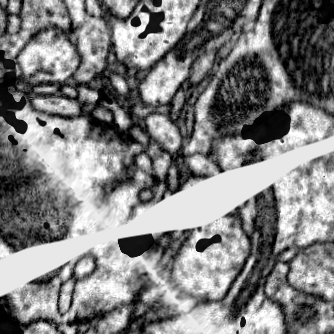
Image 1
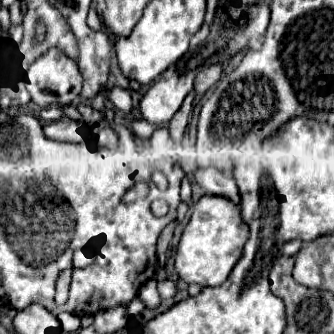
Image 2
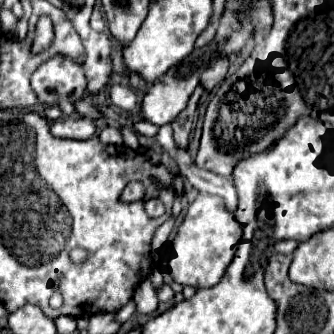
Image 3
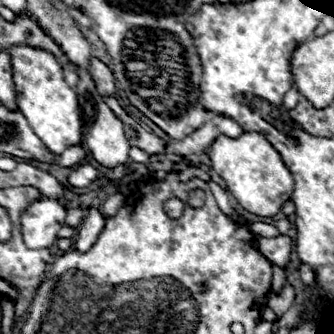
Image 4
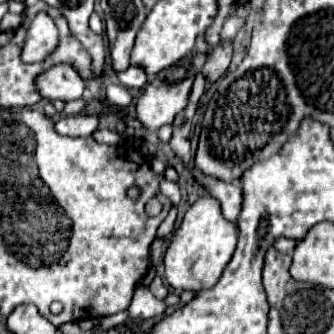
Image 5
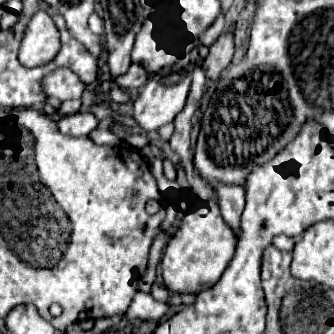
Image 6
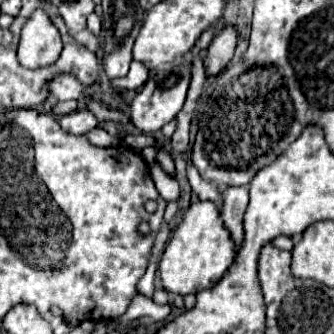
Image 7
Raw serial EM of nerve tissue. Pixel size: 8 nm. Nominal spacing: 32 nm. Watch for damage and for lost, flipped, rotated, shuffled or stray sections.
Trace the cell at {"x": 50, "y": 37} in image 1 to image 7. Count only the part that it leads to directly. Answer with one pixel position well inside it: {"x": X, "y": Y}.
{"x": 65, "y": 87}

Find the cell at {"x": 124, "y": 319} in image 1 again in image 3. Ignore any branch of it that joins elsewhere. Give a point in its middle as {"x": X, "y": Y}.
{"x": 102, "y": 326}

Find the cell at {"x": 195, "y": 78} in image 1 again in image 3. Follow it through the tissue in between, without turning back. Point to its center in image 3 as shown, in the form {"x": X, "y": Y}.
{"x": 218, "y": 72}

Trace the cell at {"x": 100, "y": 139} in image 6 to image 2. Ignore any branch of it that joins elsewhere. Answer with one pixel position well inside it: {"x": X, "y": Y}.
{"x": 107, "y": 139}

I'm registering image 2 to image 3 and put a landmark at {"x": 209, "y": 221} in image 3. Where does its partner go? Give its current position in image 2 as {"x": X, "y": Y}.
{"x": 214, "y": 221}

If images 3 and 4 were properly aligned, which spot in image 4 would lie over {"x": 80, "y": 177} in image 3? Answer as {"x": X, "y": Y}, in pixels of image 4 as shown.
{"x": 136, "y": 249}

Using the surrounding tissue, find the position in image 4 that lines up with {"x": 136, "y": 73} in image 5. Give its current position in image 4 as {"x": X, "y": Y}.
{"x": 69, "y": 151}

